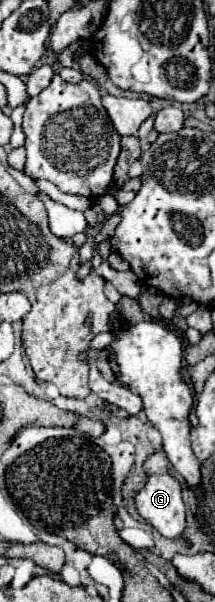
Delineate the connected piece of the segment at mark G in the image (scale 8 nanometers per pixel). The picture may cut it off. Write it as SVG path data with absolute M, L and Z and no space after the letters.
M159 447L153 455L149 455L143 463L143 471L147 475L147 483L135 493L135 507L141 519L151 523L163 537L179 539L185 531L185 503L181 503L181 485L169 473L169 461L165 459L163 447Z

